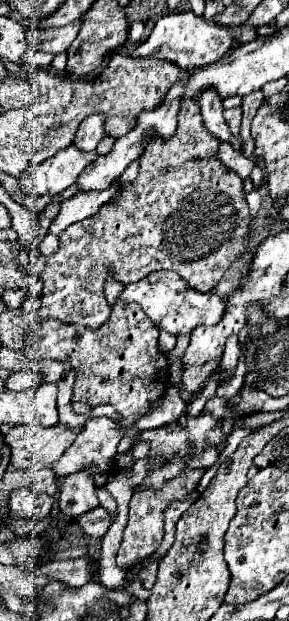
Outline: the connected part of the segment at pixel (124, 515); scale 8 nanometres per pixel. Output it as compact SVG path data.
M148 458L135 460L130 469L113 473L106 484L106 489L117 503L117 515L122 521L128 520L128 506L135 486L142 484L148 475Z

